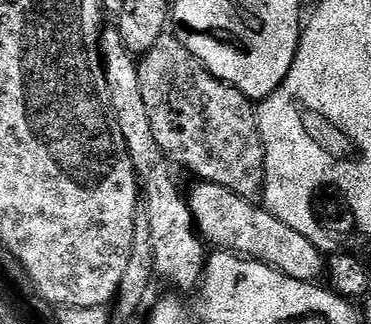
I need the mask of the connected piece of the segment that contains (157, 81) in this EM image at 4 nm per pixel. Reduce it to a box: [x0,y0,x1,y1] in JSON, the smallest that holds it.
[138,34,264,201]

